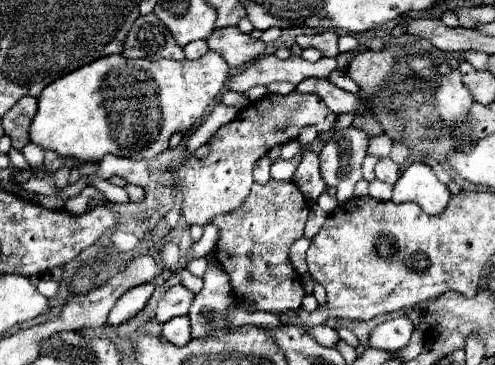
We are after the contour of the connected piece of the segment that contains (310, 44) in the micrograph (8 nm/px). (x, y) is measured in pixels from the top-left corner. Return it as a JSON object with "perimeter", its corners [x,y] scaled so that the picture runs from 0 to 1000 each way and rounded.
{"perimeter":[[[648,88],[648,93],[632,93],[632,99],[620,99],[620,93],[608,93],[596,104],[596,115],[608,126],[608,132],[636,132],[648,142],[648,153],[665,159],[681,159],[685,153],[685,137],[681,137],[681,93],[677,88]]]}

